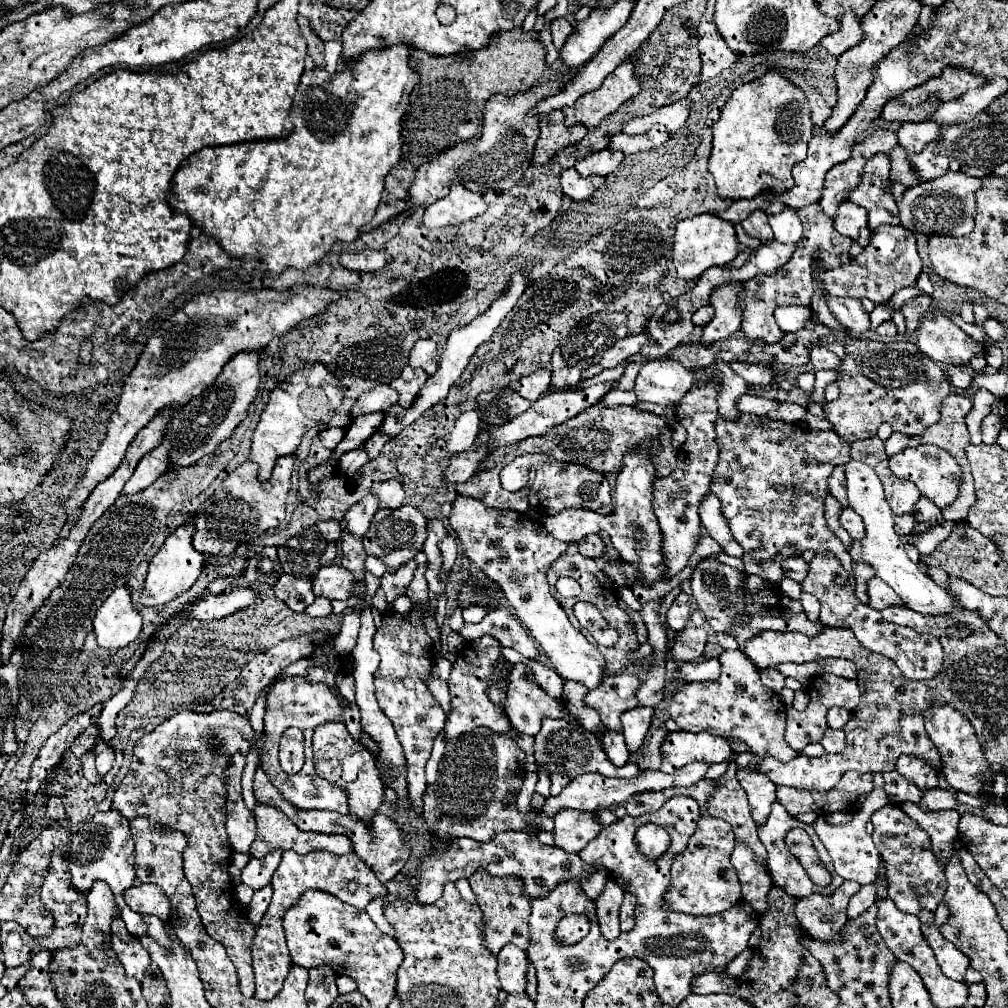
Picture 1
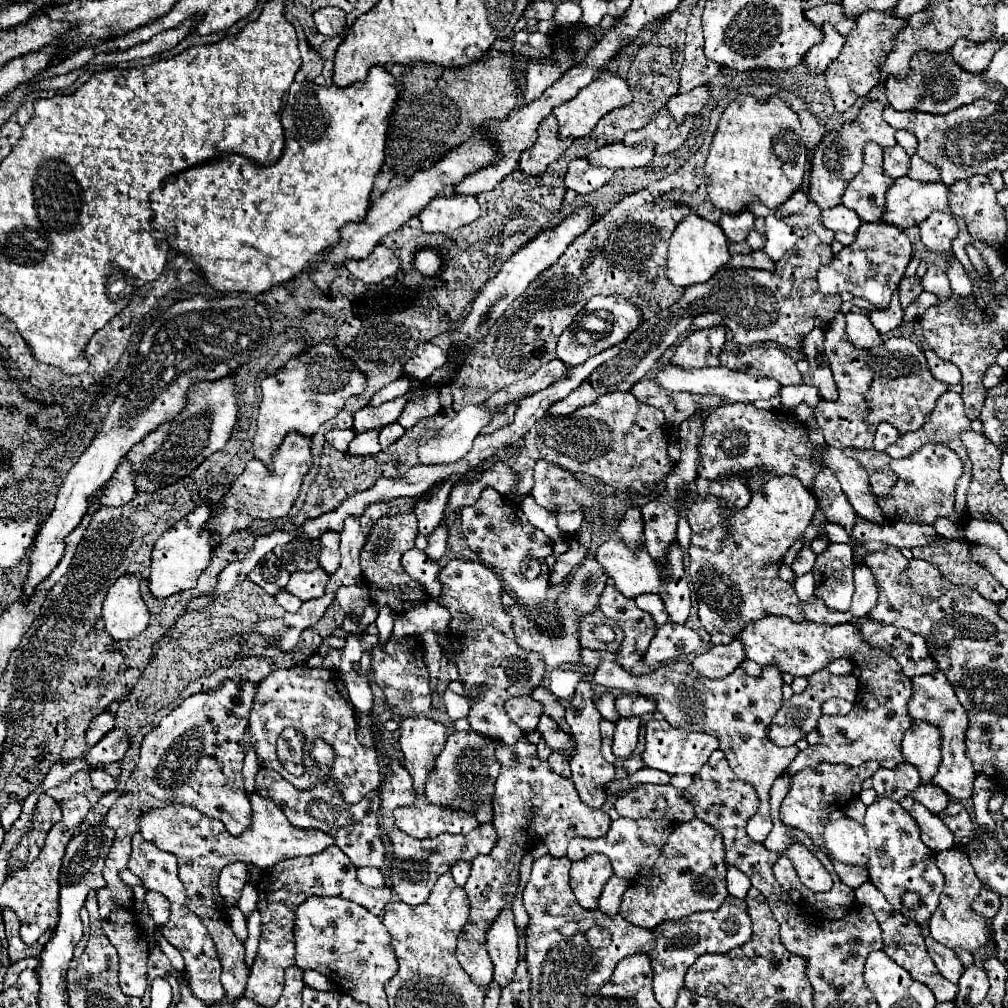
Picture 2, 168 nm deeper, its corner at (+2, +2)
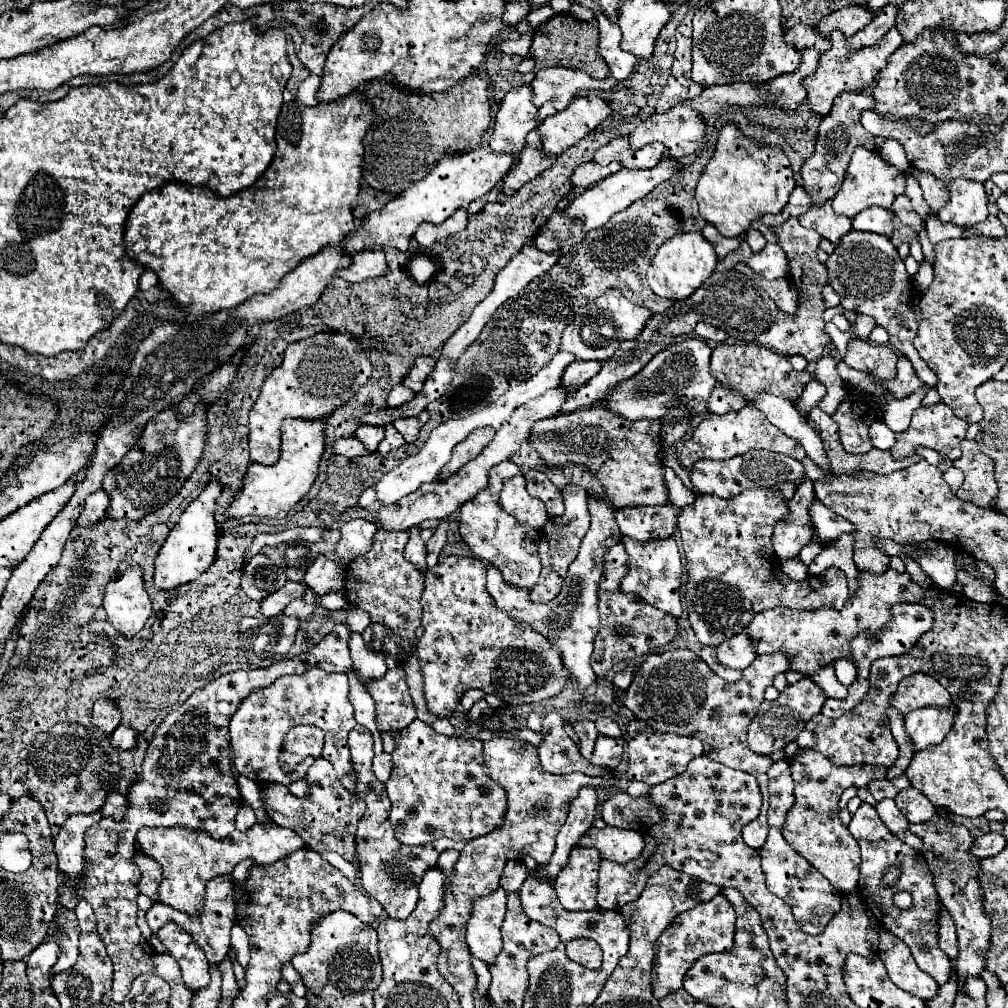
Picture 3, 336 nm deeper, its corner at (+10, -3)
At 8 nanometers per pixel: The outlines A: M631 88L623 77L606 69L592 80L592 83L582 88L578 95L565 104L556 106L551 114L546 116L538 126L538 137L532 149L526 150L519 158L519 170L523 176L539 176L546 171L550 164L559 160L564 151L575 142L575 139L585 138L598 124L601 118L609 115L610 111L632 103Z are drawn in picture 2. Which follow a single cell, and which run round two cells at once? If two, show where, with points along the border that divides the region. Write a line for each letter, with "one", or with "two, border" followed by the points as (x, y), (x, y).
A: two, border (551, 114), (557, 123), (557, 135), (562, 139), (574, 139)

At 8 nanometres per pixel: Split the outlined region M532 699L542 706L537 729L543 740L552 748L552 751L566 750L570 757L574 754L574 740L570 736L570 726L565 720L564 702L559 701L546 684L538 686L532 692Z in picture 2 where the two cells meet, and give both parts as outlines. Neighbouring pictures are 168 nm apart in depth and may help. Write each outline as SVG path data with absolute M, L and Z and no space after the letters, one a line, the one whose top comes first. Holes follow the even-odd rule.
M546 684L538 686L538 689L534 689L531 696L533 700L536 700L536 702L539 702L542 706L542 713L554 719L563 732L570 733L570 726L568 726L565 720L566 704L559 701L554 694L548 690Z
M541 714L537 729L543 740L552 748L552 751L566 750L569 752L570 757L574 754L574 740L567 732L556 724L555 720L550 718L547 714Z

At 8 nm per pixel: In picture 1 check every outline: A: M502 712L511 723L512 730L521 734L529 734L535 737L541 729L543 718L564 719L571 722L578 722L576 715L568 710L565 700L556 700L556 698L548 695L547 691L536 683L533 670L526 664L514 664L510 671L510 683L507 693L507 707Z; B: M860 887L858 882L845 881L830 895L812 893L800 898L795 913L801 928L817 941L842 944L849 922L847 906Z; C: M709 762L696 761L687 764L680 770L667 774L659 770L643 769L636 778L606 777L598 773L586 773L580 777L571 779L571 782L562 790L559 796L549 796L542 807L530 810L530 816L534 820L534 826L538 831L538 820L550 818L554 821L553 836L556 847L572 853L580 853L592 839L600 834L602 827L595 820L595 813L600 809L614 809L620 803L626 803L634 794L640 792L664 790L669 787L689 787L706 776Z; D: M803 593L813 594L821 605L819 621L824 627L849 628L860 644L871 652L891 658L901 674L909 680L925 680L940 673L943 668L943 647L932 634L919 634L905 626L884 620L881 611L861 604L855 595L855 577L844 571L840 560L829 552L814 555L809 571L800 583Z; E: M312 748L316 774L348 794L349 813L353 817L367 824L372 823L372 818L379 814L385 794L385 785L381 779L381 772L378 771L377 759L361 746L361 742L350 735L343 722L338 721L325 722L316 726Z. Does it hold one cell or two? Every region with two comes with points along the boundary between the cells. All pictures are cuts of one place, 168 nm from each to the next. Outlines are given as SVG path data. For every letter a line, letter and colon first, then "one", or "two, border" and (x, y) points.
A: one
B: one
C: two, border (595, 812), (563, 807), (553, 819)
D: one
E: one

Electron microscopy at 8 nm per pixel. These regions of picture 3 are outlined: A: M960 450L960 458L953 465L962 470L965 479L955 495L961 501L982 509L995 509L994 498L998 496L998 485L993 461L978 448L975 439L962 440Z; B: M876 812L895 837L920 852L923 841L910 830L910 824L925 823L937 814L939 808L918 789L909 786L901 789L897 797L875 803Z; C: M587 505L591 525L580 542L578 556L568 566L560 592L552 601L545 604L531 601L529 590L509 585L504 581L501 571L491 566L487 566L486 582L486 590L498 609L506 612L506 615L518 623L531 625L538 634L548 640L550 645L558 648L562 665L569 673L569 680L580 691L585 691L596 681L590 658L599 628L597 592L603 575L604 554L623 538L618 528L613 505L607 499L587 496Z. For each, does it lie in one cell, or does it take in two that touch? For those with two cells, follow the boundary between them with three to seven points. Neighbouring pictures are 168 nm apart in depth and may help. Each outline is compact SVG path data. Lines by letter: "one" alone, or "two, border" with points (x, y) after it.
A: one
B: two, border (894, 799), (893, 801), (897, 808), (911, 823)
C: one

